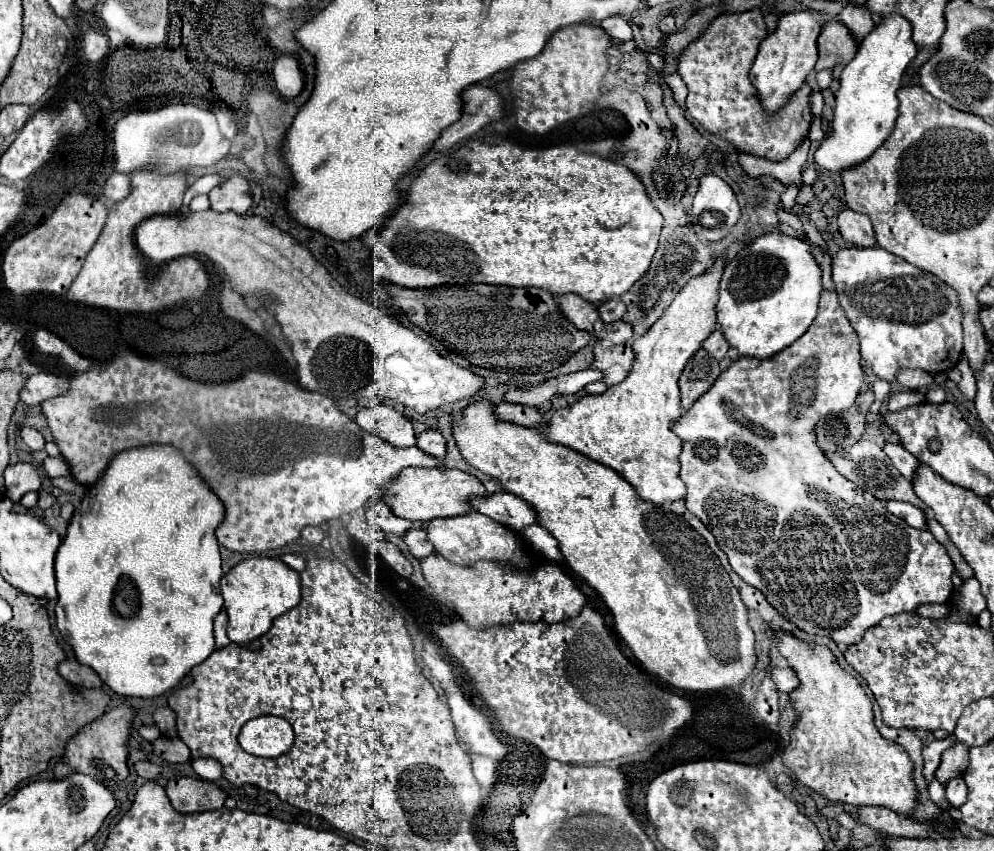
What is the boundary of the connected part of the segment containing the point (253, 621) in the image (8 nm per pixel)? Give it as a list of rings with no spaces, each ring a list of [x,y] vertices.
[[[249,557],[237,563],[221,579],[221,595],[225,599],[225,611],[229,615],[227,635],[233,643],[247,643],[265,635],[273,621],[285,611],[293,609],[301,601],[299,573],[289,569],[281,559]]]

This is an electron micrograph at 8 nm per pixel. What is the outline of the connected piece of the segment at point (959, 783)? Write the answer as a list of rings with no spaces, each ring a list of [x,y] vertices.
[[[955,777],[951,779],[947,785],[945,785],[945,795],[947,795],[947,801],[957,809],[961,807],[965,801],[967,801],[967,785],[961,777]]]

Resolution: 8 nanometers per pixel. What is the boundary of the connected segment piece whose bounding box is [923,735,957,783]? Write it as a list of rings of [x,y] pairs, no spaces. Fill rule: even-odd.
[[[949,735],[947,739],[935,739],[931,745],[923,747],[923,775],[925,775],[925,781],[931,783],[933,781],[933,775],[935,775],[935,769],[939,767],[939,759],[941,759],[941,753],[945,749],[949,749],[951,745],[955,745],[957,739],[953,735]]]

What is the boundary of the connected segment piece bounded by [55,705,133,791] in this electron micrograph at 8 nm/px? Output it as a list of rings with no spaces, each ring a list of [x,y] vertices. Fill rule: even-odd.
[[[119,705],[105,715],[101,715],[97,721],[89,723],[81,729],[79,735],[69,739],[67,751],[63,759],[55,765],[55,779],[65,779],[71,773],[83,773],[93,777],[95,781],[107,785],[111,791],[119,787],[121,781],[127,779],[127,739],[129,739],[129,727],[131,727],[131,715],[133,709]]]

